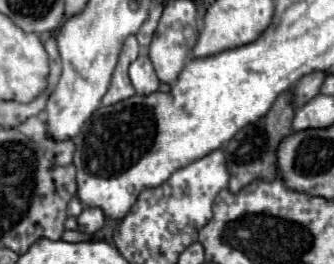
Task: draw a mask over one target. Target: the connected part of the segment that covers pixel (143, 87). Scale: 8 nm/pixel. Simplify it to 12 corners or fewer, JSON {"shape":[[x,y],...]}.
{"shape":[[141,54],[129,66],[137,94],[159,90],[159,78],[149,56]]}

